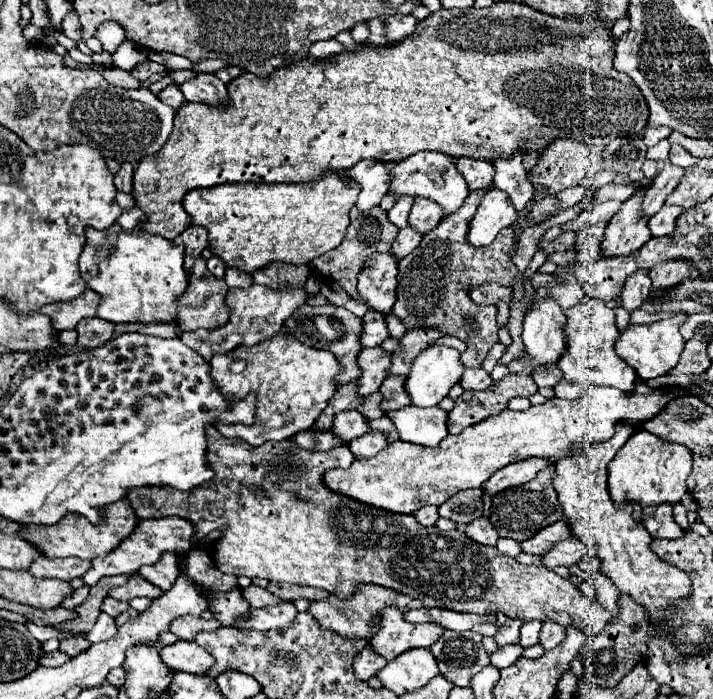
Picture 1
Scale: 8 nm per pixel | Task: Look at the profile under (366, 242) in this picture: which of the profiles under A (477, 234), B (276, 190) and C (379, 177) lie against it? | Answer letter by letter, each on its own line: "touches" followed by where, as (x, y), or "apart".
A: apart
B: touches (341, 239)
C: touches (366, 210)

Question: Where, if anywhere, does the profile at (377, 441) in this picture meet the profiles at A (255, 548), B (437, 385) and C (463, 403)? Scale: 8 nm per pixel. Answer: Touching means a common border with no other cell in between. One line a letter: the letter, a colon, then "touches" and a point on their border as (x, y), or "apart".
A: touches (350, 451)
B: apart
C: apart

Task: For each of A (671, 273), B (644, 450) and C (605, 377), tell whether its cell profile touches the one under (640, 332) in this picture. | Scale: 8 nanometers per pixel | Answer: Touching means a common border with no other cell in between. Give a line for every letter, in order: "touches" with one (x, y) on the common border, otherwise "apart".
A: apart
B: apart
C: touches (623, 358)

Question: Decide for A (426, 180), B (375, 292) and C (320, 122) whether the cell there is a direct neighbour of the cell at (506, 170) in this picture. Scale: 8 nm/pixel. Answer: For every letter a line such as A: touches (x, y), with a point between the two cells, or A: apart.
A: apart
B: apart
C: touches (508, 156)

